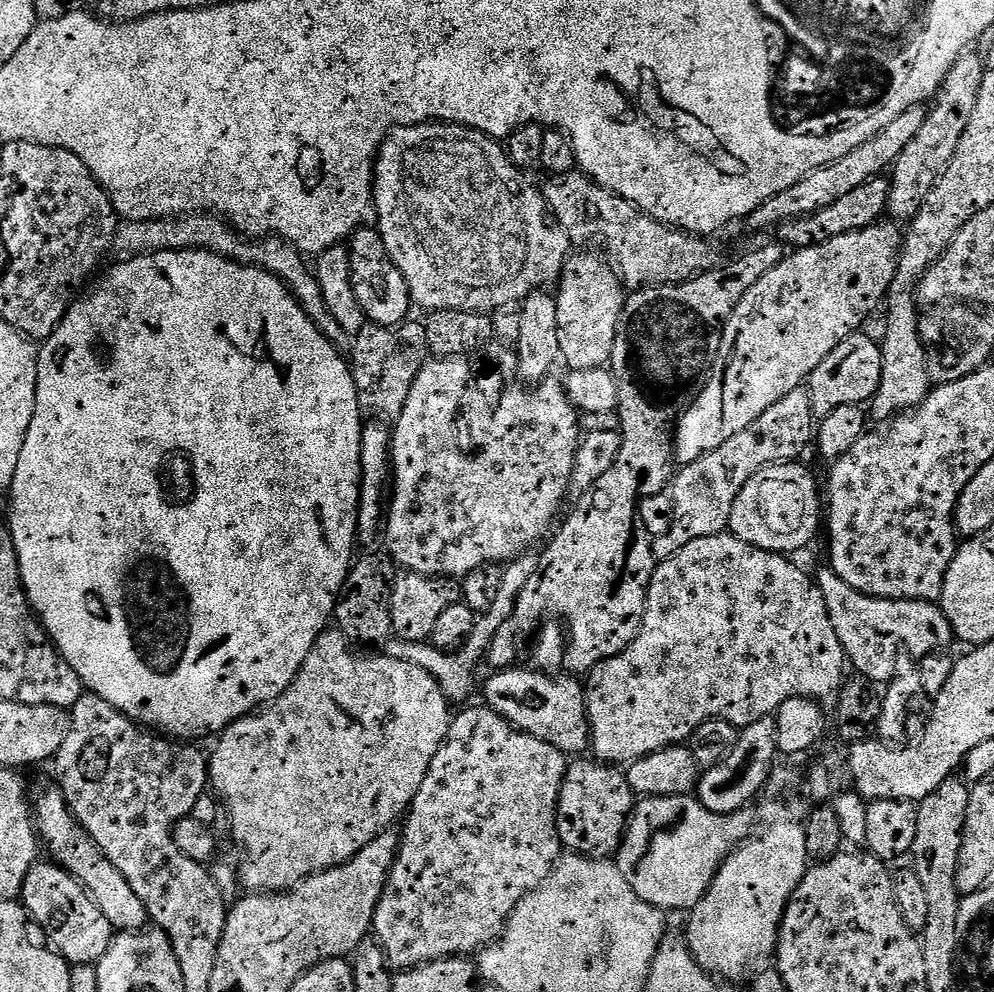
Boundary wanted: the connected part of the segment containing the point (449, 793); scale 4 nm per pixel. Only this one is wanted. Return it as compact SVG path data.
M479 707L468 708L465 712L460 712L457 716L455 713L451 717L444 745L440 747L438 754L434 754L430 762L430 770L426 770L426 778L422 778L422 786L412 799L412 806L406 813L396 861L390 870L388 881L382 890L382 898L372 919L372 932L375 939L379 940L380 949L383 950L389 965L396 970L416 968L419 964L429 964L432 960L445 960L448 956L468 958L479 953L480 949L488 947L500 938L508 922L508 916L516 909L518 902L522 902L522 898L526 898L548 881L548 876L562 856L560 835L556 829L556 807L560 797L560 787L570 763L569 757L554 746L550 746L550 742L542 742L530 734L520 732L492 708Z

